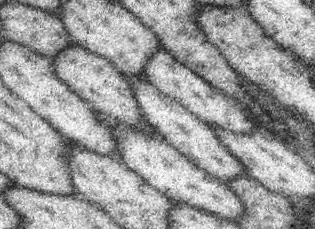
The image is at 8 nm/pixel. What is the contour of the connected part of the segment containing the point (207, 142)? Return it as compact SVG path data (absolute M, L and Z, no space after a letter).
M125 75L126 80L132 87L134 98L140 109L143 119L162 139L171 144L180 154L183 154L198 168L204 169L210 176L222 181L230 180L234 177L250 177L244 165L228 152L227 147L222 144L215 135L212 125L200 120L184 106L176 102L173 98L162 94L156 87L148 81L142 81L138 75Z

